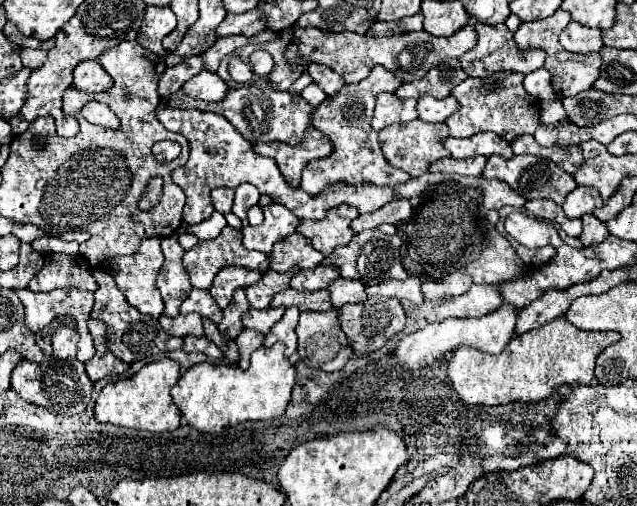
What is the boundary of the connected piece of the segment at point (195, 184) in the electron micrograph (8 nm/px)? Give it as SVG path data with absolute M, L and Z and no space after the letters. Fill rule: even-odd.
M159 105L157 107L157 119L171 131L181 131L191 147L191 155L189 161L179 167L175 173L171 173L171 181L177 183L185 195L187 195L187 205L183 209L183 221L189 225L197 225L205 219L211 217L211 213L215 211L211 205L211 191L217 187L237 187L241 183L255 183L255 187L261 193L269 193L273 197L275 203L285 205L297 219L321 219L327 209L341 205L341 203L349 203L353 207L357 207L359 213L371 213L379 207L383 207L387 203L397 199L411 199L415 197L419 191L423 191L423 183L425 183L425 174L420 177L411 179L421 179L421 187L415 181L415 187L409 189L409 181L398 185L395 189L390 187L345 187L345 185L333 185L331 189L327 189L327 193L323 193L323 197L311 197L307 195L303 189L291 189L283 175L279 173L279 167L275 165L275 161L271 161L269 157L261 157L257 153L253 153L251 143L243 141L241 133L237 133L237 129L223 117L223 115L215 115L215 113L207 113L207 111L197 111L197 109L189 109L189 111L181 111L181 109L173 109L173 107L165 107Z

